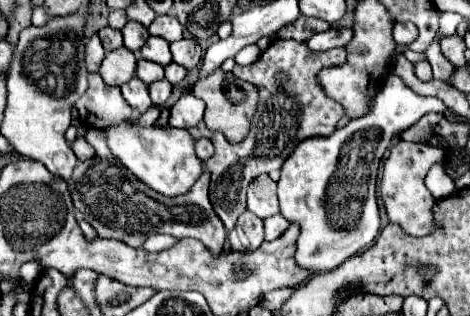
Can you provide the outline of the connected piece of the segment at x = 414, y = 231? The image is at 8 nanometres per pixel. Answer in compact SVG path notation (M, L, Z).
M397 140L397 144L389 150L389 156L383 162L383 174L378 184L389 222L399 224L411 236L425 236L439 228L435 214L433 214L433 206L437 204L437 198L427 190L425 176L433 164L445 166L447 156L449 156L449 150L443 146Z

